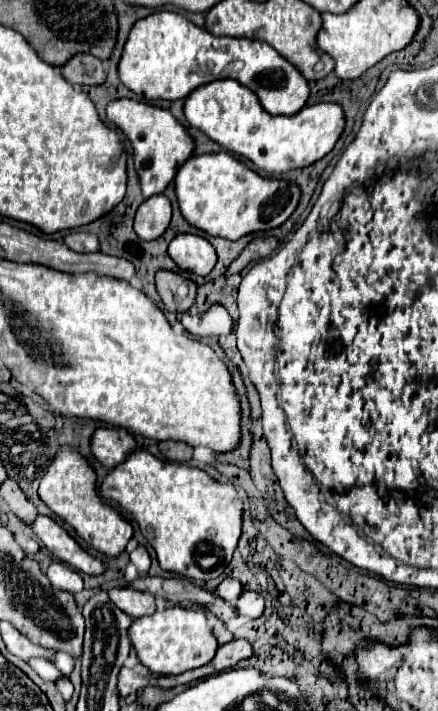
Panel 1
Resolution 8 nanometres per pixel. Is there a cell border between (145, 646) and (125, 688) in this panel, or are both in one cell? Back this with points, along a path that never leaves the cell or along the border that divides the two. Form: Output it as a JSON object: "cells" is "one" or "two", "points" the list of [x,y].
{"cells":"two","points":[[131,646],[136,649],[140,663],[152,673],[171,676],[181,674]]}

